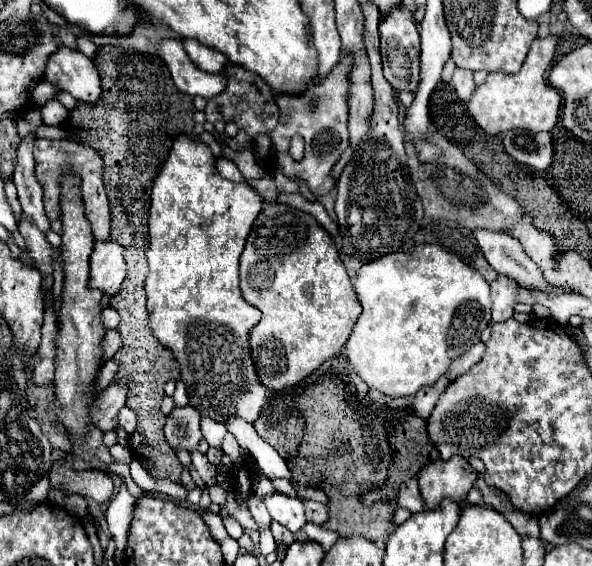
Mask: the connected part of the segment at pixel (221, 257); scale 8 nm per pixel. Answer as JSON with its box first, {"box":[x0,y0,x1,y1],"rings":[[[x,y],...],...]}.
{"box":[146,136,270,422],"rings":[[[178,136],[174,140],[172,152],[168,154],[168,164],[164,164],[156,184],[152,186],[148,220],[150,248],[146,252],[150,266],[146,280],[150,328],[162,346],[174,350],[182,370],[182,380],[186,382],[190,394],[190,404],[214,420],[222,420],[222,416],[228,414],[238,414],[240,418],[254,422],[270,394],[270,390],[258,382],[248,348],[250,328],[258,324],[262,314],[242,298],[239,287],[239,258],[262,206],[262,196],[248,182],[232,182],[222,178],[216,170],[210,146],[190,136]]]}

